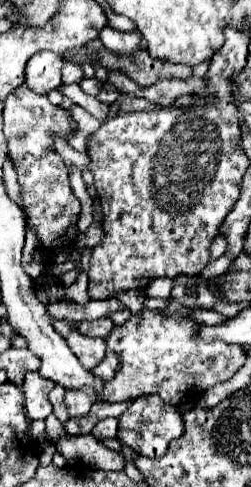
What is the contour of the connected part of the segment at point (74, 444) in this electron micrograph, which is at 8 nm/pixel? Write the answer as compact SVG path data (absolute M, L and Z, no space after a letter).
M51 413L51 417L45 419L47 423L47 439L57 447L57 451L67 459L83 459L83 463L95 467L95 469L109 469L109 471L123 471L125 461L117 451L107 449L101 441L97 441L91 435L79 435L71 437L65 435L63 425L59 419Z

